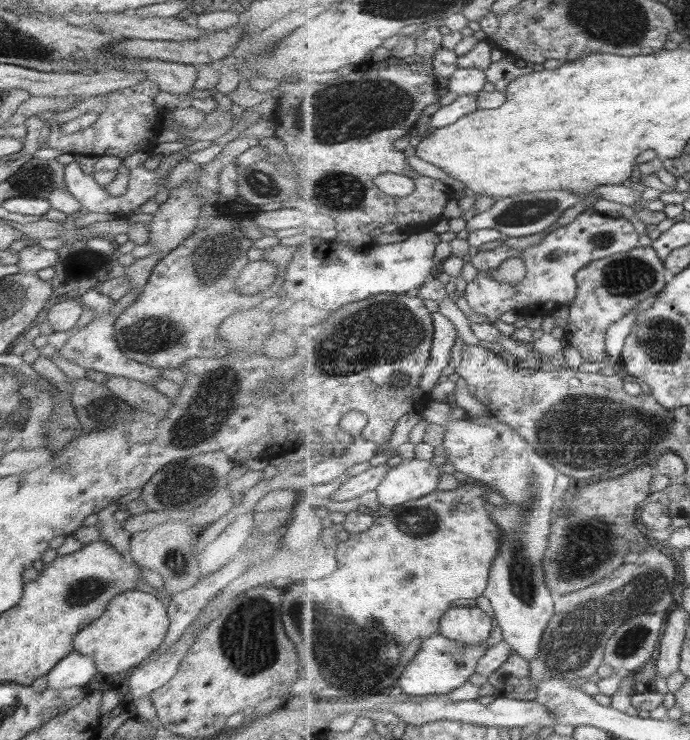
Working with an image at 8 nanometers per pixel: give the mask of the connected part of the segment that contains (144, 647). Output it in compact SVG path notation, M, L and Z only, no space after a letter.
M125 590L109 600L98 620L80 630L73 639L73 648L84 656L90 656L97 671L107 676L136 668L156 652L166 638L170 626L166 603L148 592Z

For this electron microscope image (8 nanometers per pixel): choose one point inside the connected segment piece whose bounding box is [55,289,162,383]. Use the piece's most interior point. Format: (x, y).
(94, 347)

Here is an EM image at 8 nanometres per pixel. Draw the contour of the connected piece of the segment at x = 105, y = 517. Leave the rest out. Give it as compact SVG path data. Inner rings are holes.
M116 502L108 505L108 508L99 510L97 515L99 516L99 525L101 526L101 536L106 538L115 549L119 552L125 560L129 563L133 562L130 550L131 534L123 529L122 522L114 519L114 512L119 510L116 508Z

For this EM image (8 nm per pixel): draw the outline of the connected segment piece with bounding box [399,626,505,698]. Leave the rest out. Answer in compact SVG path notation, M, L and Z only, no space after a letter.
M500 626L494 628L490 640L484 641L484 644L466 644L460 640L450 640L450 638L438 634L430 640L424 641L424 646L416 660L412 662L404 676L400 678L399 685L405 693L412 696L442 696L449 695L457 688L460 688L466 682L469 682L470 676L478 672L480 662L484 656L488 655L488 650L496 647L500 642L504 642L504 630Z

